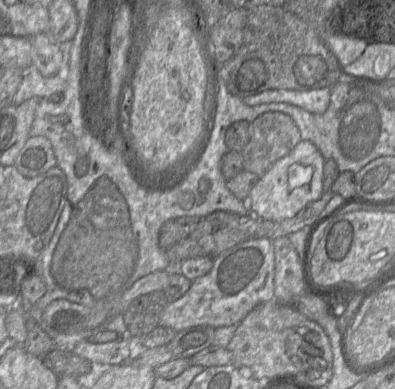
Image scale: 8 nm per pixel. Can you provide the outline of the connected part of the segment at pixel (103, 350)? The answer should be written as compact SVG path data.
M128 336L107 343L79 342L72 352L95 366L114 366L129 360L131 356L131 343Z

